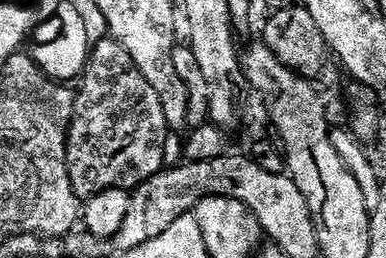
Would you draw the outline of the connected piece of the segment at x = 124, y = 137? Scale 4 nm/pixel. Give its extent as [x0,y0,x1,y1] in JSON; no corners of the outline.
[67,38,171,201]

